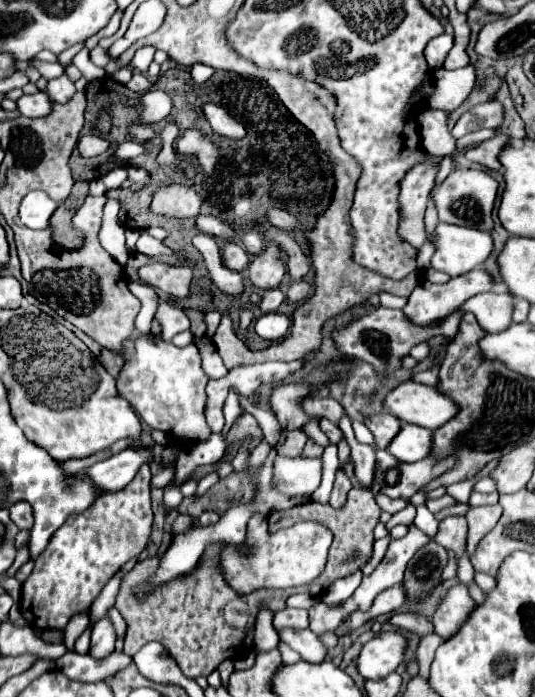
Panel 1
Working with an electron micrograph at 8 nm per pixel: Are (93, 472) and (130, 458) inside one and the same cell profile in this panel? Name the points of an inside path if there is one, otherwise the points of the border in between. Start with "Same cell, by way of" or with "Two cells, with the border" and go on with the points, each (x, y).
Same cell, by way of (100, 470)

